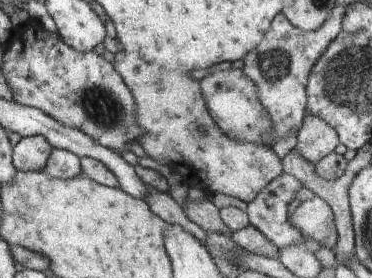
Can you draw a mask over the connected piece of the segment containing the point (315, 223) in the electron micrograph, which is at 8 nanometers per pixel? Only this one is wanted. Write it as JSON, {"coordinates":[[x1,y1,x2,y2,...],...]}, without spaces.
{"coordinates":[[315,196,304,201,295,210,290,225,311,236,319,247,332,249,338,243,338,231,331,206,323,198]]}

